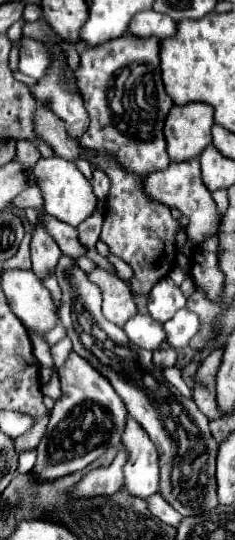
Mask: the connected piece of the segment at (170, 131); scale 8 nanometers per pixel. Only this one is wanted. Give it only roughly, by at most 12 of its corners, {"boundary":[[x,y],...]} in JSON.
{"boundary":[[173,105],[165,119],[171,161],[211,143],[213,107]]}

